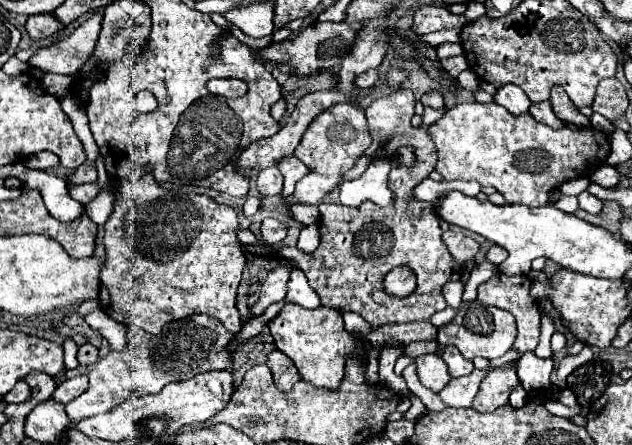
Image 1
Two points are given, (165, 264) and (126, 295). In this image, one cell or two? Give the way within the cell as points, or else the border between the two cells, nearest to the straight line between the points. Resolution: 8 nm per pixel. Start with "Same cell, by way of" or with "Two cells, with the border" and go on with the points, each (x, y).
Same cell, by way of (151, 286)

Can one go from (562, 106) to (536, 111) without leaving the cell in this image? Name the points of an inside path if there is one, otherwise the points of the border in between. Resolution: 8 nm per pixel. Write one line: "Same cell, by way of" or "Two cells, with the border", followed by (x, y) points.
Two cells, with the border (550, 101), (555, 116), (562, 123), (566, 124)

